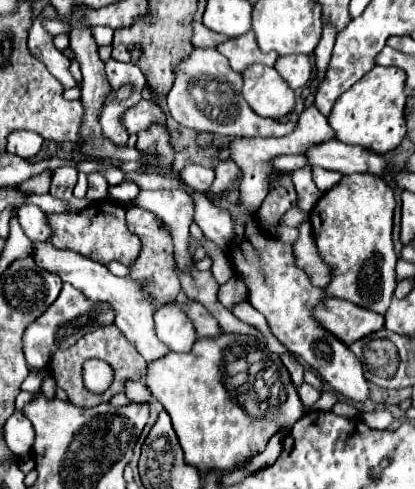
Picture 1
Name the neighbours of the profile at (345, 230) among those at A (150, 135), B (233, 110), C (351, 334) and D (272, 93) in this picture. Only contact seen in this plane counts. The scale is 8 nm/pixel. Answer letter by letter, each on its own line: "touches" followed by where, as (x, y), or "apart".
A: apart
B: apart
C: touches (356, 304)
D: apart

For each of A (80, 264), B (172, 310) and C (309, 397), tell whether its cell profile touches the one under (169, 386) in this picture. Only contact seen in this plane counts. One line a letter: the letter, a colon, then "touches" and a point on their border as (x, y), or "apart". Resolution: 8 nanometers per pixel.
A: touches (160, 358)
B: touches (185, 352)
C: touches (300, 399)

